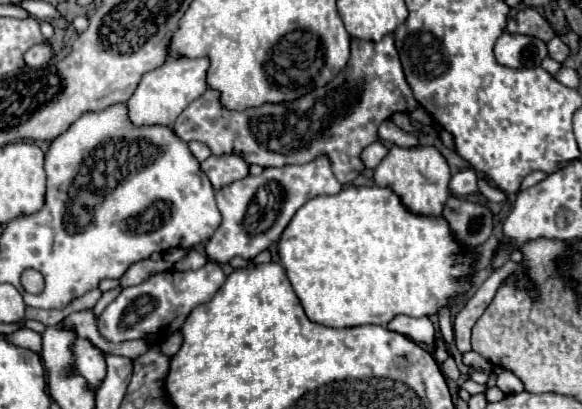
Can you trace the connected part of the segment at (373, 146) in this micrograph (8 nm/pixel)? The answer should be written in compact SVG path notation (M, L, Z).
M376 141L376 143L370 143L370 147L366 147L362 151L360 159L362 159L362 163L364 163L366 169L374 169L382 161L382 157L386 153L388 153L388 147L384 147L380 141Z

